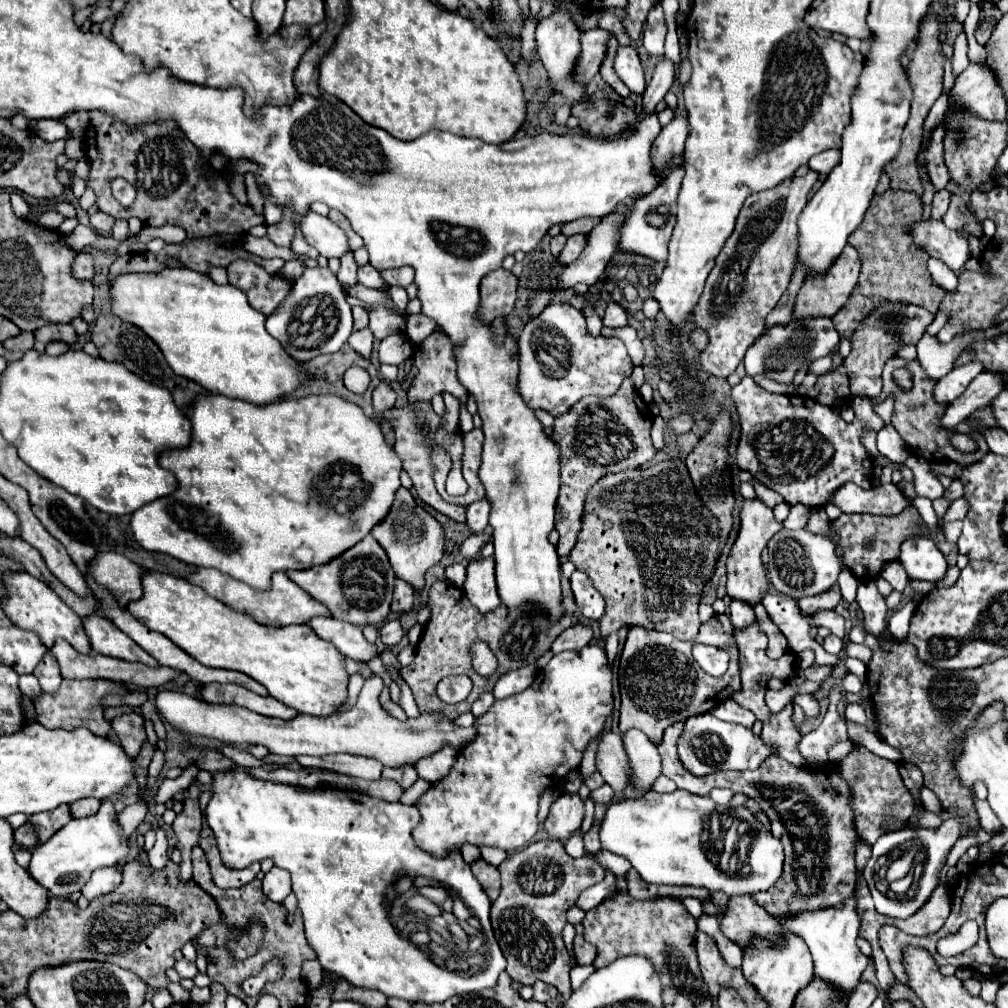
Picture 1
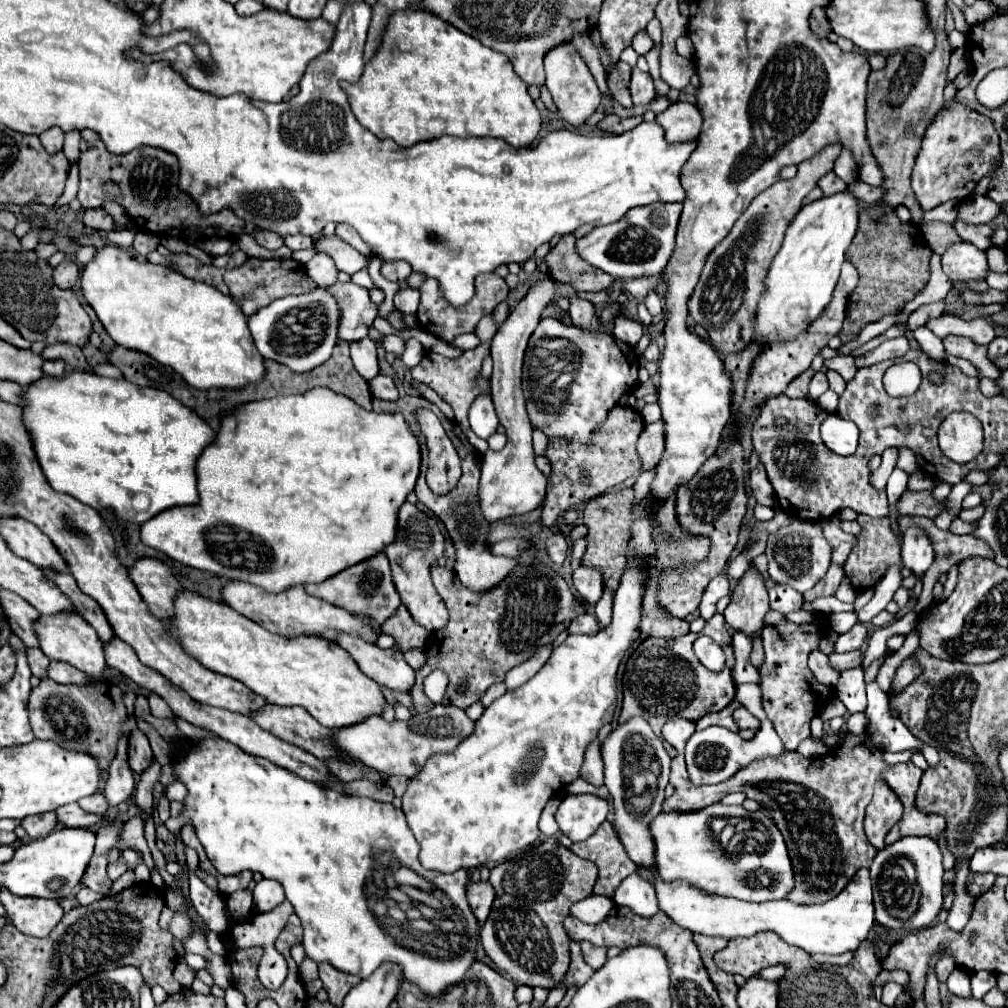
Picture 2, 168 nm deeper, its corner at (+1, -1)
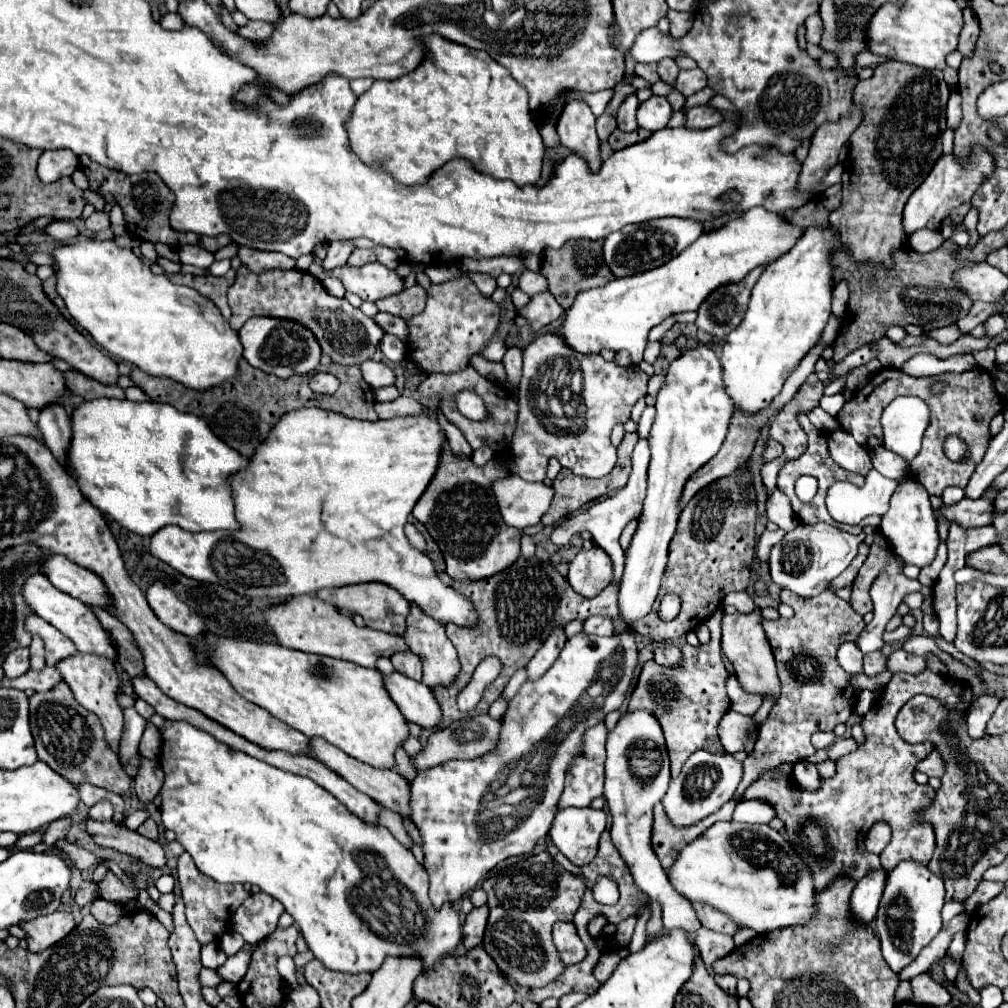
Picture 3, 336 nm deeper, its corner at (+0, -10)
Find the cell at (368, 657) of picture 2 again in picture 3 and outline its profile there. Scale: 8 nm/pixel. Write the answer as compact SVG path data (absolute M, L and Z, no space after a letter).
M400 672L384 676L384 680L386 690L390 690L390 696L408 722L414 722L420 728L438 728L442 722L442 710L428 686L422 682L412 682L412 678L404 678Z

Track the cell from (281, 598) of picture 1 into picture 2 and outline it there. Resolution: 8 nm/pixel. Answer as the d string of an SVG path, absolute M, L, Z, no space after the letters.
M229 581L223 589L221 589L221 597L227 605L231 605L235 611L239 611L241 615L253 619L255 623L259 623L263 629L283 635L283 637L299 637L299 635L317 635L317 637L325 637L329 641L335 639L337 631L345 631L349 635L361 637L369 643L377 641L377 633L373 631L371 625L361 623L361 619L357 619L355 615L351 615L345 609L337 609L335 605L307 595L305 589L301 585L289 587L281 593L267 593L247 581Z

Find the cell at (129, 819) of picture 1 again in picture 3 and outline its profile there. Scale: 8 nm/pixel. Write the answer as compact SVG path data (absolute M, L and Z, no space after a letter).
M84 882L82 888L74 894L74 902L76 902L80 908L88 906L88 904L94 902L94 900L98 900L98 890L96 890L96 886L94 886L92 882Z

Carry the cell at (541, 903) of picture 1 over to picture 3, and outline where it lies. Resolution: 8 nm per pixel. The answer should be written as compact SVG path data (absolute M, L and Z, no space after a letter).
M544 850L492 872L482 882L482 890L488 894L490 910L482 948L494 958L506 978L526 988L540 988L552 982L556 974L562 974L564 966L552 942L552 924L556 920L572 920L580 906L584 880L562 870Z

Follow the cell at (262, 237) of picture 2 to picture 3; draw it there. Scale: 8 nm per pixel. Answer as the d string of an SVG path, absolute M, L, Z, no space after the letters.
M238 248L240 262L244 266L248 266L252 272L260 274L266 270L294 270L296 268L296 260L288 258L284 254L272 254L272 252L260 252L260 250L252 250L252 248Z

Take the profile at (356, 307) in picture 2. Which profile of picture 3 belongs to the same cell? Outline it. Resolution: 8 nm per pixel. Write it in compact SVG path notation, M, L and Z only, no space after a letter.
M240 266L236 282L228 288L228 302L232 308L232 330L240 330L252 316L292 320L308 328L320 342L322 352L342 366L360 366L364 360L370 360L384 336L384 330L372 318L364 316L360 308L354 308L344 298L330 296L318 278L300 270L268 270L264 274L252 274Z

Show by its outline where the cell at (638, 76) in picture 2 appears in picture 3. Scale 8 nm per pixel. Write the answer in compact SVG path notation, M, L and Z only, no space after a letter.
M652 96L638 108L638 124L650 132L658 132L668 126L672 118L672 106L662 96Z

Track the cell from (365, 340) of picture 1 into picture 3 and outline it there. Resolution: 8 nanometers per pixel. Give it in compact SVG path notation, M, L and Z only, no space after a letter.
M374 360L362 362L360 370L362 370L364 380L366 380L372 388L384 388L384 386L390 386L390 384L394 384L394 380L396 380L392 368L386 366L384 362L374 362Z

